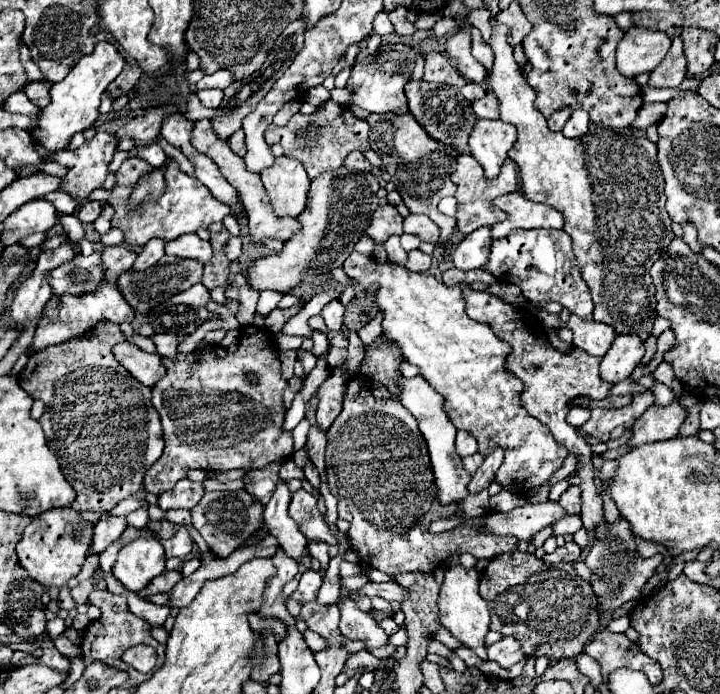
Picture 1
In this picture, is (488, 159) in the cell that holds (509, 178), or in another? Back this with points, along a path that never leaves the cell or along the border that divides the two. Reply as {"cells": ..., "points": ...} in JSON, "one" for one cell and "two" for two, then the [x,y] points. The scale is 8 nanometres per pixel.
{"cells":"two","points":[[470,154],[483,167],[488,178],[495,178],[508,158]]}

